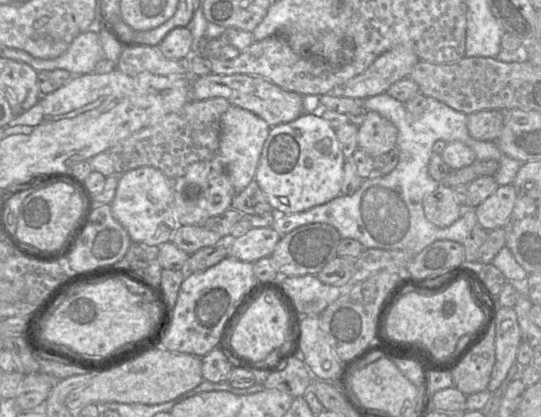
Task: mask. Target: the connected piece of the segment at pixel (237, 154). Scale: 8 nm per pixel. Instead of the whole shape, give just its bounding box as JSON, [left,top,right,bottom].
[220,105,271,194]

